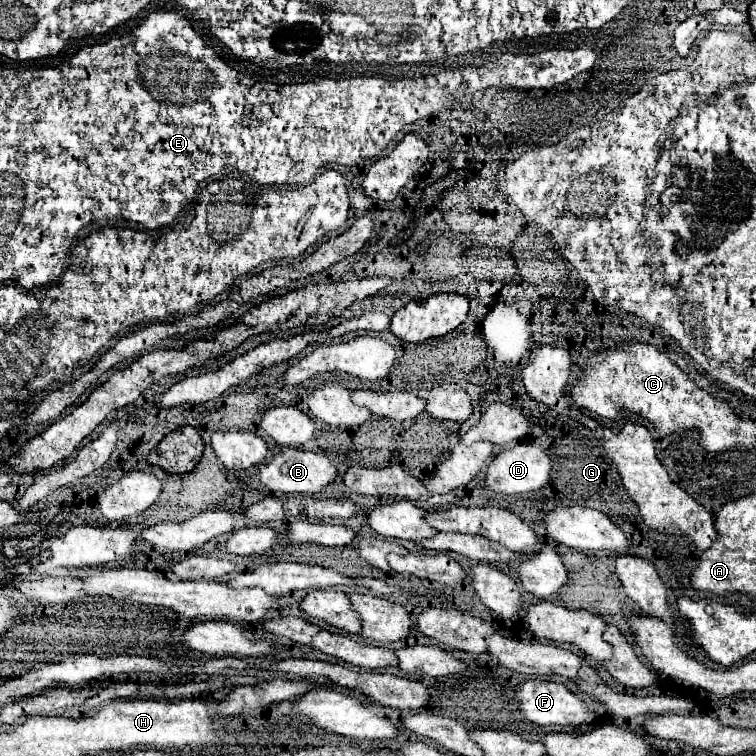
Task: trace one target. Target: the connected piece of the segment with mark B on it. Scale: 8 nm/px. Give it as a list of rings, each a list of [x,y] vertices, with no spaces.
[[[286,448],[272,456],[270,462],[258,466],[258,478],[262,484],[266,484],[272,492],[284,492],[284,494],[316,494],[324,486],[332,484],[336,478],[336,468],[326,460],[322,454],[304,452],[298,448]]]

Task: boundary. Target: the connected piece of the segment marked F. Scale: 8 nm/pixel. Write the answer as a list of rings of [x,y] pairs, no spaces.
[[[540,680],[522,682],[516,688],[516,700],[520,702],[518,710],[524,714],[524,718],[540,726],[550,726],[550,724],[584,726],[584,724],[596,722],[598,718],[592,710],[586,708],[586,704],[576,694],[572,694],[564,684],[556,684],[556,682],[540,682]]]

